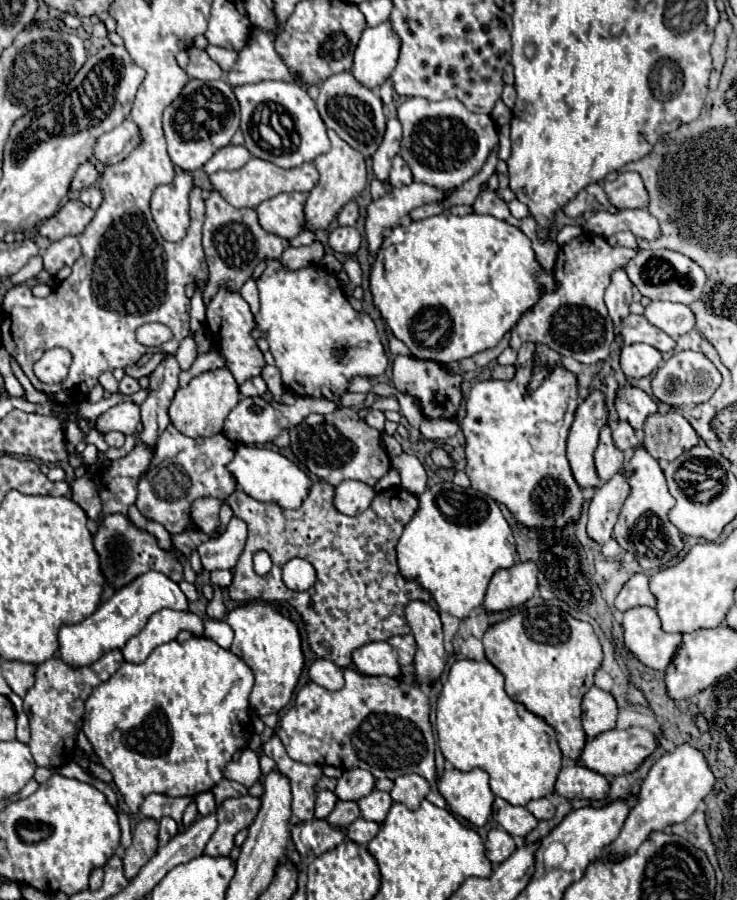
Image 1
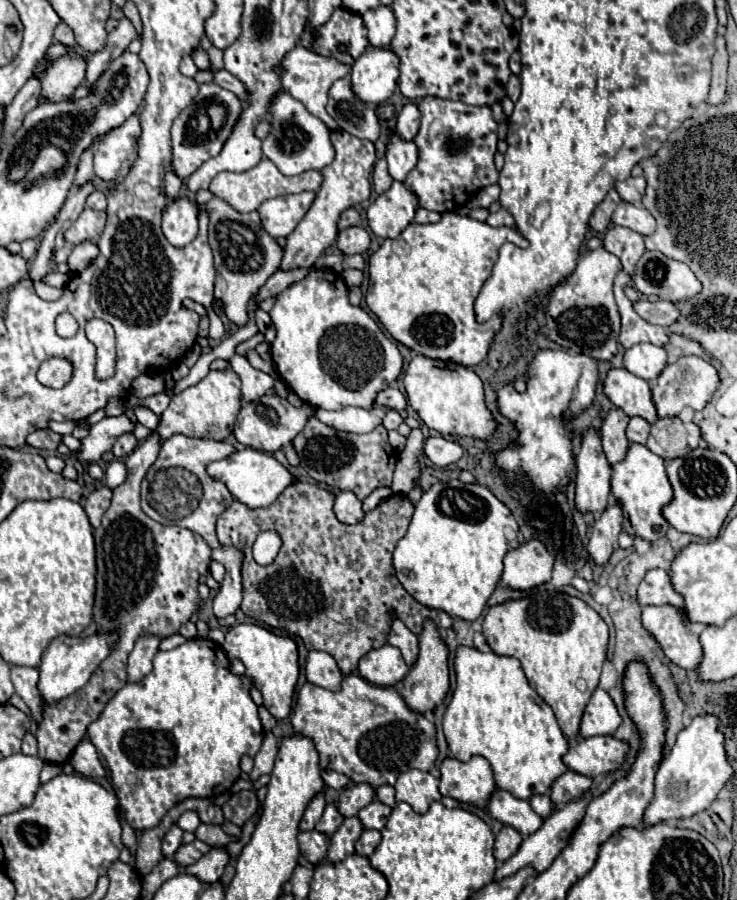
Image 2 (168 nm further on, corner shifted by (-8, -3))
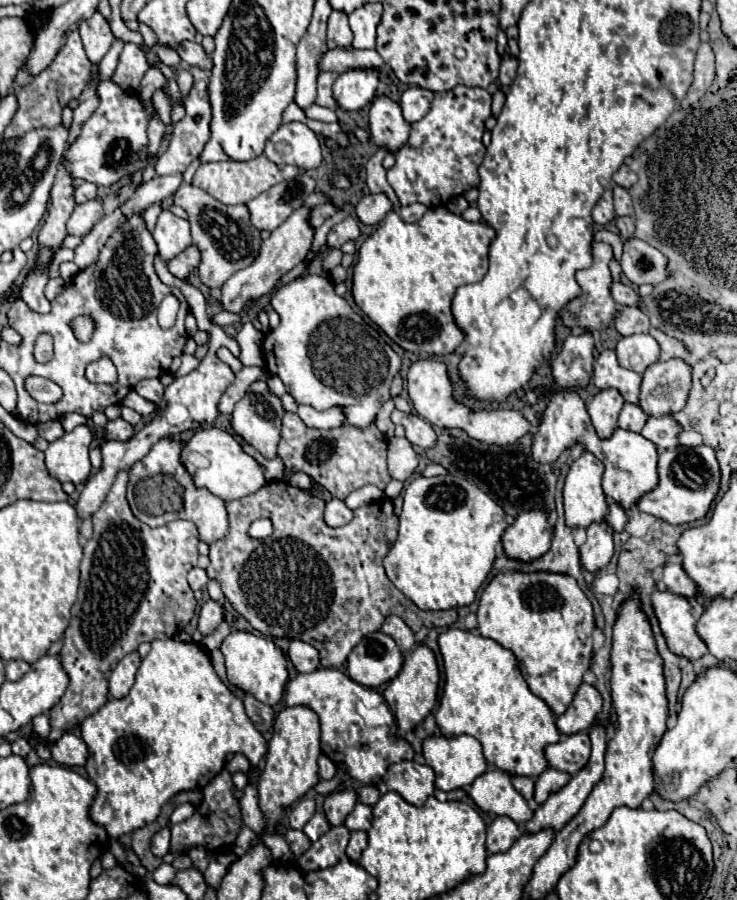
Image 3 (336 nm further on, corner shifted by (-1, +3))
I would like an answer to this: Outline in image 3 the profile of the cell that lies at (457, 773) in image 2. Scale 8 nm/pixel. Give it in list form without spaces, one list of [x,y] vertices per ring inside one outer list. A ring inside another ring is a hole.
[[[431,735],[423,741],[423,757],[427,765],[435,771],[435,787],[441,791],[453,791],[453,789],[471,785],[487,769],[487,761],[483,757],[481,743],[469,735],[459,735],[459,737]]]

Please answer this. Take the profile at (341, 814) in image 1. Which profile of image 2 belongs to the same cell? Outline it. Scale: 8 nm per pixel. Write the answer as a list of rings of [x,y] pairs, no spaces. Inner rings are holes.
[[[346,817],[344,823],[338,827],[338,831],[330,839],[330,849],[328,849],[328,861],[342,861],[346,855],[354,853],[354,843],[364,831],[362,823],[358,817]]]

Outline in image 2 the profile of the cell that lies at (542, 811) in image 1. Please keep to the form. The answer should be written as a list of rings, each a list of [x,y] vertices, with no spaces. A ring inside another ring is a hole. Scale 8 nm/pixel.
[[[544,793],[544,795],[534,795],[534,797],[530,799],[530,805],[532,805],[532,809],[534,809],[542,819],[546,819],[546,817],[554,811],[554,805],[552,805],[548,793]]]

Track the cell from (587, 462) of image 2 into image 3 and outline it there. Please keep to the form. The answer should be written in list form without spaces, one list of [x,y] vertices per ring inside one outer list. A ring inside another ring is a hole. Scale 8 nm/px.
[[[587,451],[569,467],[563,487],[567,527],[587,529],[593,521],[605,519],[607,499],[601,489],[601,475],[601,461]]]

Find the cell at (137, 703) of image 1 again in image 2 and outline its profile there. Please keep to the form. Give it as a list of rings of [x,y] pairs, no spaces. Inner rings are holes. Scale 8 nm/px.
[[[196,637],[196,639],[190,639],[190,641],[186,641],[184,645],[180,645],[176,649],[158,651],[156,657],[154,657],[154,669],[140,683],[126,683],[106,703],[100,717],[88,725],[88,737],[90,737],[92,745],[96,747],[100,759],[106,763],[106,767],[110,771],[110,781],[112,781],[114,793],[120,799],[120,809],[124,809],[126,819],[134,829],[142,831],[142,829],[156,827],[170,807],[174,807],[176,803],[180,803],[188,797],[216,797],[216,795],[228,791],[234,785],[234,781],[240,777],[240,757],[242,755],[254,757],[258,753],[260,745],[262,745],[262,739],[264,739],[264,729],[262,729],[262,723],[260,723],[260,717],[258,717],[258,707],[250,697],[252,687],[254,687],[254,683],[252,683],[252,679],[248,679],[248,675],[234,675],[230,671],[228,655],[224,653],[224,649],[218,643],[214,643],[210,639]]]

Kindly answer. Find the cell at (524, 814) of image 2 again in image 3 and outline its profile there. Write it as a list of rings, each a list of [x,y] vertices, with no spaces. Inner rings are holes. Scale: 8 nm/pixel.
[[[489,769],[471,783],[469,791],[475,805],[493,815],[507,815],[515,823],[525,823],[533,817],[527,801],[513,789],[511,777],[499,769]]]

